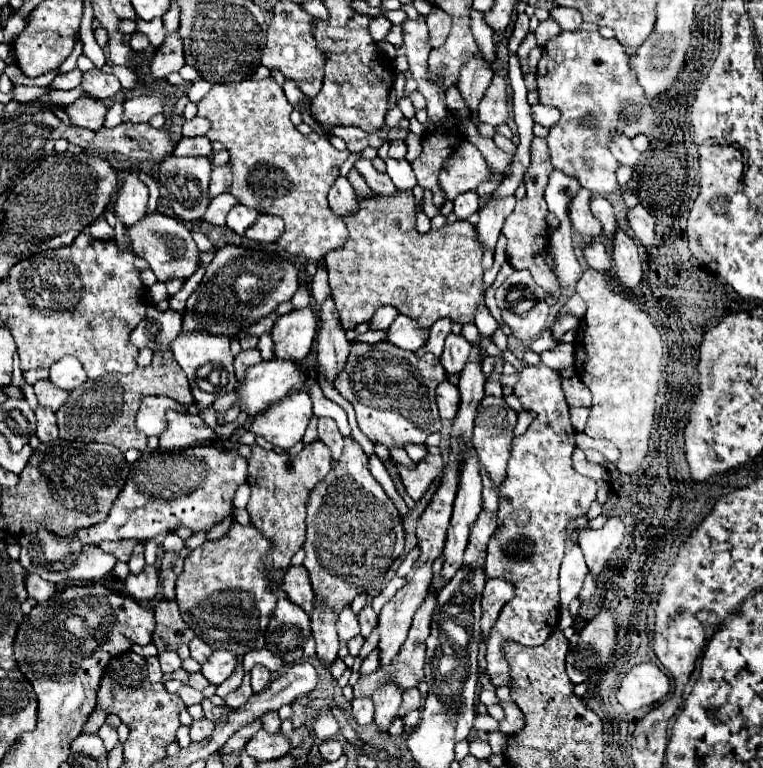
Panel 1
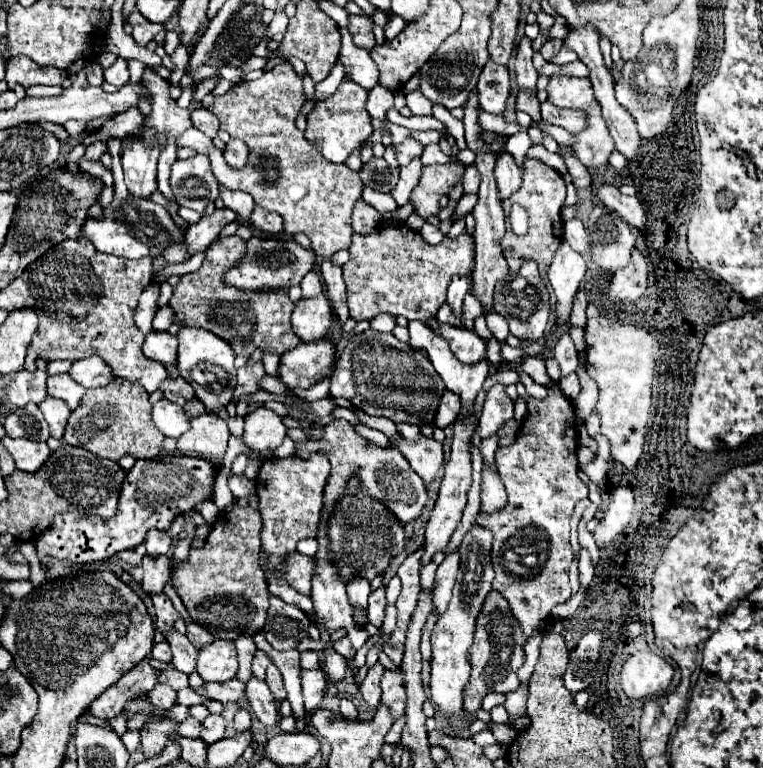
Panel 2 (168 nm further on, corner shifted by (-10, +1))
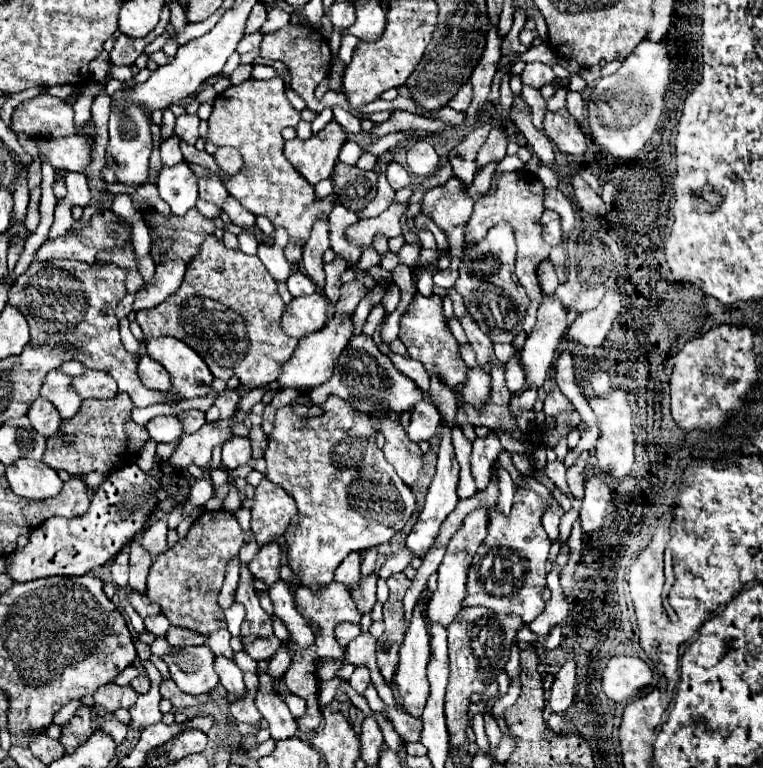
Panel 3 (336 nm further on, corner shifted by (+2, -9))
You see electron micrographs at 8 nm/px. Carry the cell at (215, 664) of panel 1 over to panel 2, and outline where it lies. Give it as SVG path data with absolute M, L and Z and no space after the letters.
M215 640L199 648L197 674L205 682L225 682L237 674L237 652L233 642Z

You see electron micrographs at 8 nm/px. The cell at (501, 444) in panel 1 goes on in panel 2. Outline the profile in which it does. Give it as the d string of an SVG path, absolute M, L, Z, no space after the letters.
M495 384L485 396L483 412L481 412L481 418L479 418L479 434L481 434L481 438L497 434L499 426L505 420L511 420L511 418L513 418L513 402L505 394L505 386Z

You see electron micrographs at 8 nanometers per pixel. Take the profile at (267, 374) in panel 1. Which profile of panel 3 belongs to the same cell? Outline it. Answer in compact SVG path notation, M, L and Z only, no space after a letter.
M331 318L325 324L325 328L301 338L293 356L281 366L281 374L277 378L281 388L309 388L311 390L315 386L321 386L325 380L329 380L333 376L335 362L337 362L341 350L347 346L351 334L353 334L353 326L351 326L349 318L345 318L345 320Z

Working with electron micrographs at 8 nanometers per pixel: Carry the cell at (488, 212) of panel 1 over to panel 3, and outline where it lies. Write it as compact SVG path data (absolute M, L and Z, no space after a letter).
M493 128L489 132L487 142L481 146L479 156L477 156L477 168L485 168L491 162L501 162L507 154L505 154L505 146L507 146L507 138L505 132L501 128Z

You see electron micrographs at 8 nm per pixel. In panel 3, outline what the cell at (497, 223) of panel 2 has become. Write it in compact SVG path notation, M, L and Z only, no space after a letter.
M465 312L465 316L459 318L459 322L461 322L461 326L463 326L463 330L465 330L465 334L467 334L469 342L471 342L471 348L477 354L479 366L485 372L489 372L491 370L489 368L489 356L493 354L493 342L489 340L489 336L485 336L485 332L477 326L477 322L469 316L469 312Z

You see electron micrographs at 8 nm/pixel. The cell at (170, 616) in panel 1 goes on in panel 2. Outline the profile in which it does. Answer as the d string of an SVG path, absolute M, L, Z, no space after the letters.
M161 592L161 594L155 594L153 596L153 606L155 606L155 612L157 612L157 620L155 620L155 626L161 634L165 632L171 632L173 630L173 622L179 618L177 610L173 608L171 600Z

